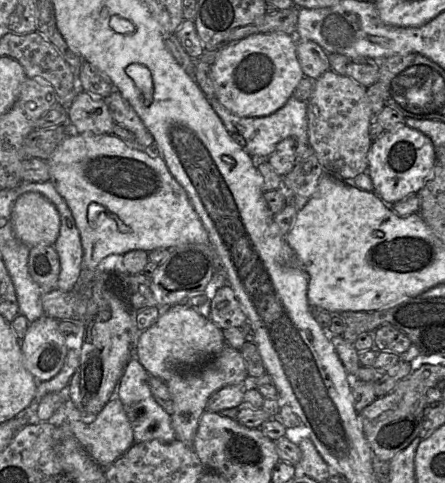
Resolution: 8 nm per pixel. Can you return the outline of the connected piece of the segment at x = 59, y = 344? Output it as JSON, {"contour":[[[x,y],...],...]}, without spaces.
{"contour":[[[44,314],[39,319],[29,323],[25,337],[21,340],[25,368],[37,382],[44,382],[53,378],[64,364],[68,348],[59,331],[58,321]]]}

